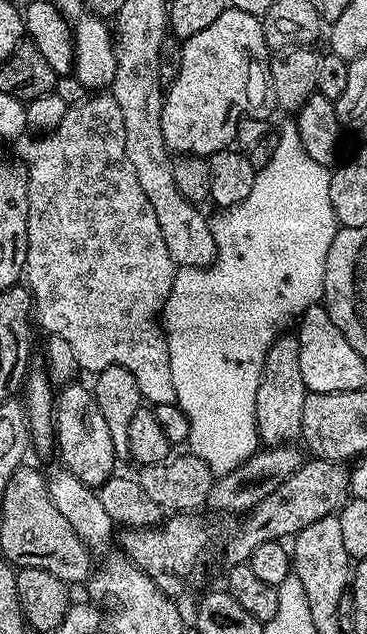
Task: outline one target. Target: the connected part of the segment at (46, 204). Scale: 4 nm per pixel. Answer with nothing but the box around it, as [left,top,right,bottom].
[24,91,176,403]

